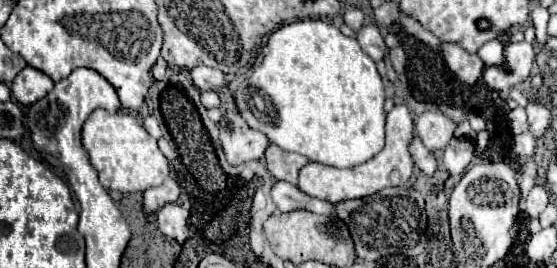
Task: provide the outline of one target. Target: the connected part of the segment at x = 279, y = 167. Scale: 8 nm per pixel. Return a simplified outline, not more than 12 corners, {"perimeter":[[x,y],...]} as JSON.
{"perimeter":[[270,143],[266,167],[276,179],[296,183],[308,163],[300,153]]}

